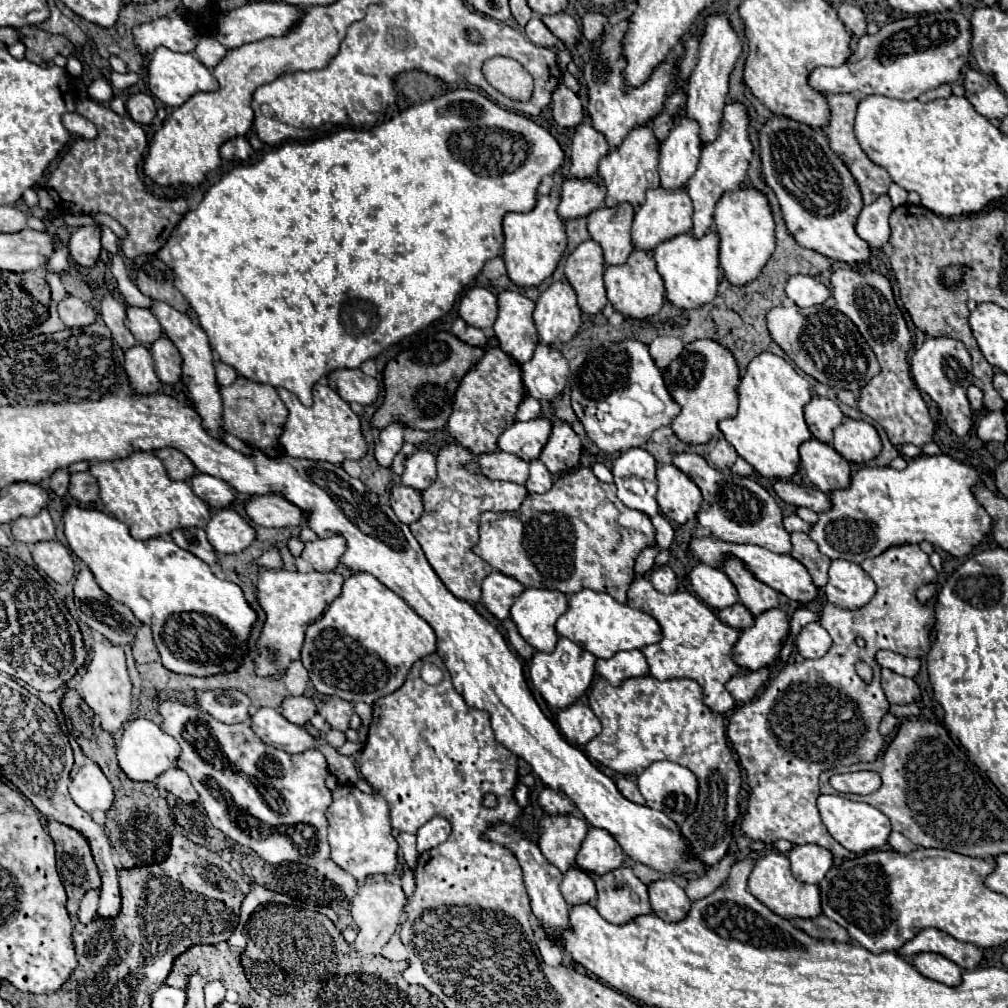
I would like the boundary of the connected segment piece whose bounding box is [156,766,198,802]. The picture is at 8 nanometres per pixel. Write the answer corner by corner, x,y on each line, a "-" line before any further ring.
172,766
168,768
160,778
158,778
158,788
164,788
168,792
172,792
176,798
180,798
182,802
196,802
198,794
190,784
190,778
186,772
182,772
180,768

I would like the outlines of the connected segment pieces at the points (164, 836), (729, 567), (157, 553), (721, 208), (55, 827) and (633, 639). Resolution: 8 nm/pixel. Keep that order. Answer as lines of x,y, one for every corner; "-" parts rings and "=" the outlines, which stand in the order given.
118,766
118,792
114,794
116,800
112,810
106,812
106,828
110,832
110,844
116,850
124,870
164,862
170,852
170,838
176,820
158,788
152,782
132,782
=
726,558
722,564
722,572
730,578
730,582
736,586
740,602
754,614
762,614
762,610
770,610
780,604
780,594
772,590
768,584
760,582
742,560
738,558
=
70,504
62,514
62,524
72,552
92,570
98,586
106,594
110,594
110,598
128,606
140,622
152,628
162,664
168,670
174,670
176,674
210,676
210,674
230,672
236,668
236,660
244,654
244,646
250,636
252,624
258,618
256,612
244,600
240,586
216,578
206,562
202,562
198,556
190,554
188,550
182,550
170,538
168,540
150,538
144,542
134,540
128,534
128,526
124,522
102,510
=
742,186
724,192
716,204
714,222
720,234
720,266
724,276
736,286
744,286
758,278
762,266
772,256
776,244
776,226
766,194
756,190
754,186
=
52,820
52,822
48,822
48,834
52,836
52,840
56,844
56,864
58,864
58,874
62,878
66,894
68,894
68,912
76,920
76,912
78,912
78,906
80,906
80,900
84,898
84,894
88,890
100,888
100,874
98,874
98,868
90,854
90,846
80,832
76,832
74,828
70,828
66,824
=
580,590
570,596
570,608
556,622
558,636
564,636
578,646
592,652
596,658
612,658
616,652
644,648
650,644
658,644
662,640
660,624
654,616
636,610
628,604
620,604
606,592
596,590

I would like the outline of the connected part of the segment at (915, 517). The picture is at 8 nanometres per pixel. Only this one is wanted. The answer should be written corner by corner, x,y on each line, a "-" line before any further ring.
946,454
940,456
916,456
908,462
904,470
894,470
890,466
864,466
852,474
852,482
844,490
830,492
832,508
818,512
818,520
810,528
810,538
818,542
820,550
830,558
844,558
850,562
864,562
866,558
874,558
896,544
920,544
922,540
928,540
934,546
940,546
954,558
964,558
970,554
972,548
976,548
982,538
990,532
990,516
984,512
984,508
976,502
972,494
972,486
980,480
978,470
972,466
966,466
962,462
952,460

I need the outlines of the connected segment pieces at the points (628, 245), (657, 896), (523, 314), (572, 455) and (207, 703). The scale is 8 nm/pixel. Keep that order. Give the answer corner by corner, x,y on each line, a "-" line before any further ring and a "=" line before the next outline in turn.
626,202
616,208
602,206
588,216
588,232
602,246
606,264
622,264
634,250
632,222
636,206
=
670,878
650,882
648,894
650,894
652,912
666,922
682,920
688,914
690,904
692,904
690,898
686,896
684,888
=
512,290
498,294
498,318
494,322
494,334
500,348
514,360
528,362
538,346
538,332
532,320
534,302
=
554,422
554,430
548,438
548,444
540,452
540,462
552,474
564,474
580,464
582,444
576,432
566,422
=
206,690
198,694
198,706
214,714
224,724
248,722
252,700
240,690

